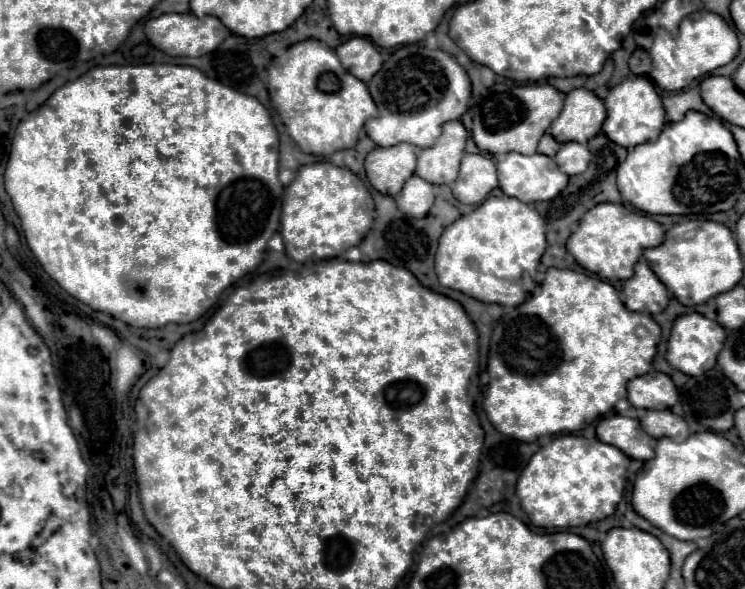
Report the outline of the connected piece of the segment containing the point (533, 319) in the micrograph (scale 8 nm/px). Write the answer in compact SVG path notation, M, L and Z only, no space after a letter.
M549 268L547 270L547 278L541 284L539 294L535 294L533 298L529 298L527 302L523 302L521 306L517 306L515 310L511 310L509 314L501 316L501 320L495 324L493 334L491 334L491 350L489 350L489 362L487 362L487 372L489 372L489 384L485 390L485 398L483 398L483 412L487 414L489 422L505 436L521 440L521 442L535 442L539 436L553 436L553 434L571 434L571 432L579 432L585 426L589 426L591 422L595 422L597 418L601 418L603 414L607 414L617 400L627 398L627 382L643 376L649 372L653 356L657 352L657 342L661 338L661 328L659 324L643 312L629 312L625 308L625 304L619 300L617 290L609 284L603 282L599 278L587 276L581 272L573 272L573 270L559 270L559 268Z

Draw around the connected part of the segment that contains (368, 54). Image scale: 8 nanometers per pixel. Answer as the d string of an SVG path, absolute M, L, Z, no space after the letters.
M353 36L347 42L343 42L341 46L337 46L335 52L343 68L349 70L353 76L357 76L363 82L369 82L373 74L377 72L377 68L381 68L383 64L381 54L377 52L377 48L373 46L369 38Z

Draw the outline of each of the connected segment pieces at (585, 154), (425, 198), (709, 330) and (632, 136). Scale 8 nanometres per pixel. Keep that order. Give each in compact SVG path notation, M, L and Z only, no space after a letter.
M569 142L569 144L561 144L555 160L557 160L557 166L559 166L565 174L575 176L575 174L585 172L585 168L589 166L591 154L589 154L589 150L587 150L585 144Z
M411 176L397 198L397 208L413 218L423 218L435 200L435 186L419 176Z
M697 312L683 314L675 320L675 324L671 328L665 358L675 370L681 370L689 376L701 376L715 366L723 340L725 340L725 328L721 328L715 320L709 320L709 318L705 318L703 314L697 314Z
M631 76L619 82L609 90L609 96L605 98L607 118L603 122L603 132L609 140L615 144L621 144L623 148L633 148L637 144L657 140L657 136L663 130L665 124L665 110L661 104L661 98L653 84L643 76Z

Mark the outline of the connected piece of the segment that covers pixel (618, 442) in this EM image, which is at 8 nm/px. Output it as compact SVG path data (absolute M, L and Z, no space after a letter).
M627 416L603 418L597 424L597 438L605 444L619 448L629 458L635 458L635 460L653 458L651 436L641 430L639 420L635 418L627 418Z

